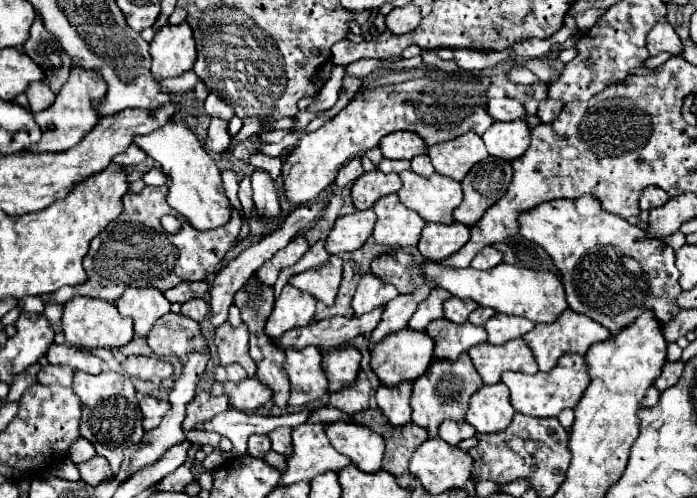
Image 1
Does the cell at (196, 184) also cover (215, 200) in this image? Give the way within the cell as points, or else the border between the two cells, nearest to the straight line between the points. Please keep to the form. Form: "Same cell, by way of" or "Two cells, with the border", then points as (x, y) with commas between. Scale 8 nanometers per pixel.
Same cell, by way of (207, 190)

